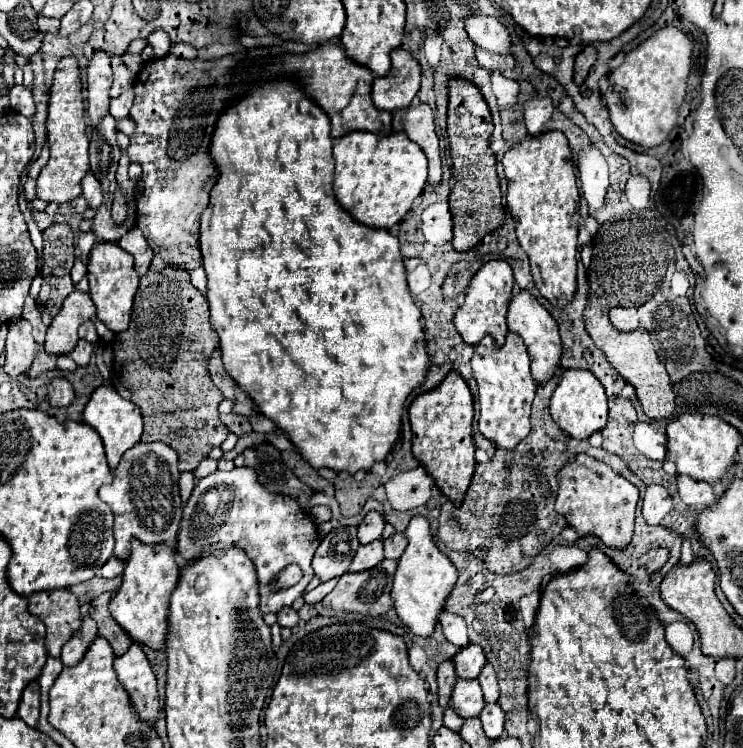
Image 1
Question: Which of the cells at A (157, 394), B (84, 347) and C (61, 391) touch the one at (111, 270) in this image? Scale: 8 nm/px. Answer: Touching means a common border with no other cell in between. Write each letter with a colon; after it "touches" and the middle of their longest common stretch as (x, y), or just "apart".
A: touches (131, 309)
B: apart
C: apart

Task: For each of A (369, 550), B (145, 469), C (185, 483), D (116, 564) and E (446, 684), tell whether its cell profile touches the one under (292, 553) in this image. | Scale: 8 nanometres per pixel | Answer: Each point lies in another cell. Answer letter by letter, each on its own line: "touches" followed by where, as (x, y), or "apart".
A: apart
B: touches (181, 520)
C: touches (191, 492)
D: apart
E: apart

